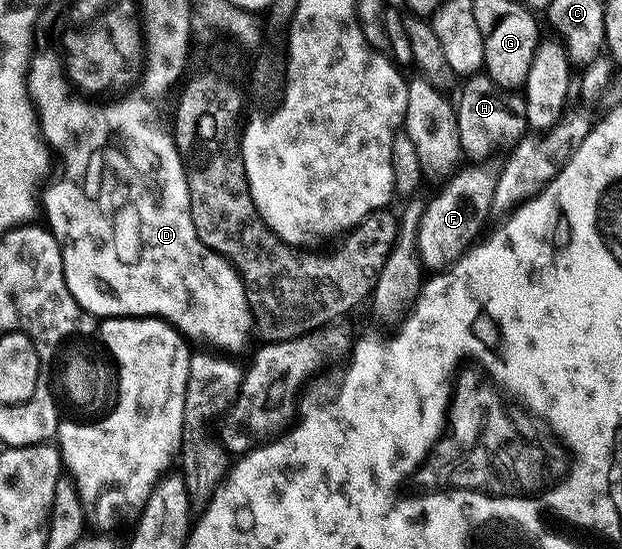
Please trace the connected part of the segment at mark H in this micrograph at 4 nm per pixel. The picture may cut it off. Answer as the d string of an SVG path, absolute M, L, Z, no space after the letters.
M486 72L467 75L463 79L460 99L455 99L458 140L463 157L468 160L484 160L495 150L503 151L529 133L526 104L523 93L502 88Z

